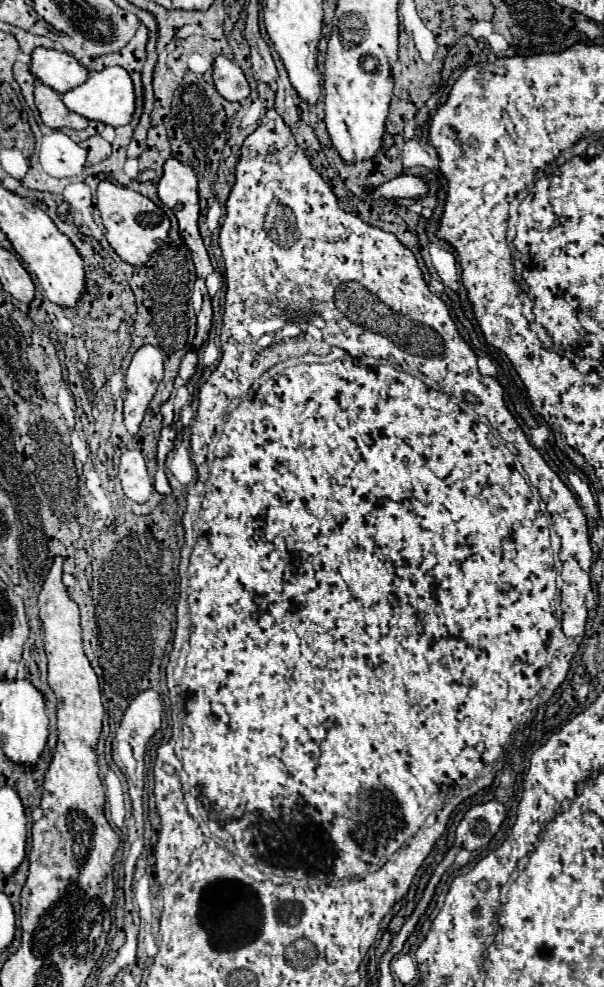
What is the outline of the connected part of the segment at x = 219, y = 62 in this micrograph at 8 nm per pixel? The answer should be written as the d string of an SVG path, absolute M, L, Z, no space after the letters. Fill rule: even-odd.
M216 57L212 77L216 91L228 101L242 101L250 95L250 87L242 69L228 57Z

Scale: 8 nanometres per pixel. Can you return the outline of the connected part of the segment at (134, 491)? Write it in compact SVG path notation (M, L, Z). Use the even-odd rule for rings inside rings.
M128 449L120 457L118 465L118 477L122 481L124 493L136 501L136 503L146 503L148 497L152 495L152 481L146 469L146 461L138 449Z

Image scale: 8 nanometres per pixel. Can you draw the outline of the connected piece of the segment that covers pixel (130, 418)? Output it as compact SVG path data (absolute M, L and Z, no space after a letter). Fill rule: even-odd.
M142 345L126 371L126 389L128 395L124 399L124 423L128 433L136 433L144 413L148 409L148 403L152 401L156 387L160 385L164 377L164 365L162 365L162 353L152 345Z

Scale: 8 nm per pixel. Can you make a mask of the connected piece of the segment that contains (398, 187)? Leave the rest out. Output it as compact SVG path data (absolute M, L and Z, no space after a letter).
M400 175L396 179L380 185L378 189L374 189L368 195L374 197L374 199L418 199L418 197L426 195L426 183L420 177L414 177L414 175Z

